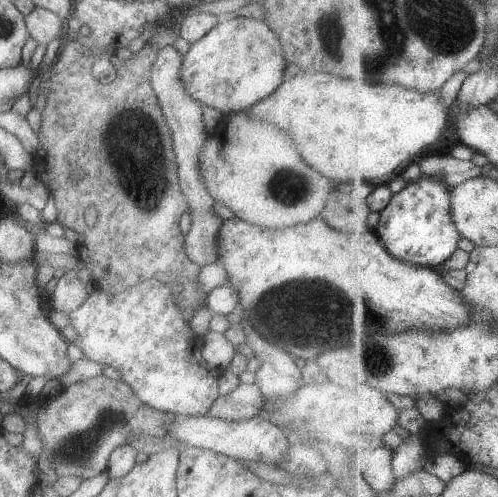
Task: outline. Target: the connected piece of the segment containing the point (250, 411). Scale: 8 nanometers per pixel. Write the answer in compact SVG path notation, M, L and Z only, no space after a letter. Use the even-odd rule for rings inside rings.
M239 383L235 390L225 395L218 395L206 415L227 422L239 422L259 416L261 406L263 395L257 385Z

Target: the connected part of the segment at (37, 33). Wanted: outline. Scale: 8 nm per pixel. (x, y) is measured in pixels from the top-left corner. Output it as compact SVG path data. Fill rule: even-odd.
M34 7L24 16L24 26L36 44L49 44L61 34L61 19L57 14L41 7Z

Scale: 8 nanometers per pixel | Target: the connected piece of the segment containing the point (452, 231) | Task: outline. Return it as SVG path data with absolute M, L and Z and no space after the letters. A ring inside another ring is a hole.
M419 178L409 182L374 218L372 227L385 248L399 260L439 270L442 270L445 260L459 249L463 238L451 214L451 188L445 186L443 180L437 182L437 178Z

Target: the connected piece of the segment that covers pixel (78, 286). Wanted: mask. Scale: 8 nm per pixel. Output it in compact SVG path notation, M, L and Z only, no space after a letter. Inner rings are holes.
M66 270L56 280L49 295L53 310L64 312L66 315L75 310L88 297L84 284L77 279L77 273Z

